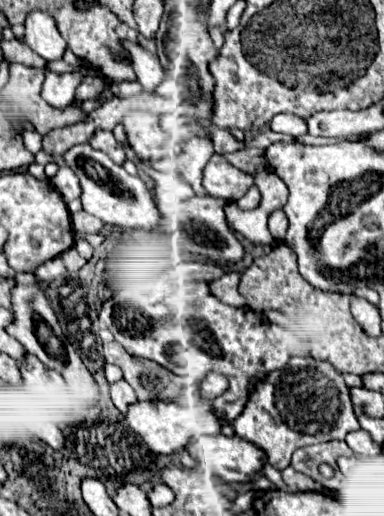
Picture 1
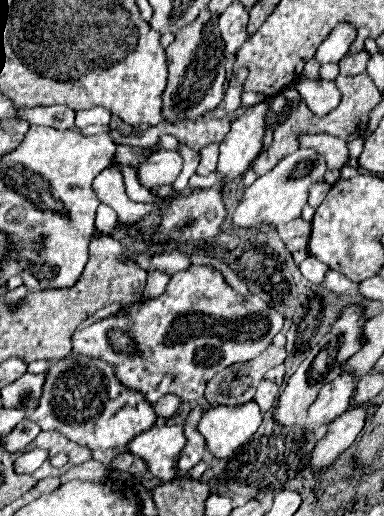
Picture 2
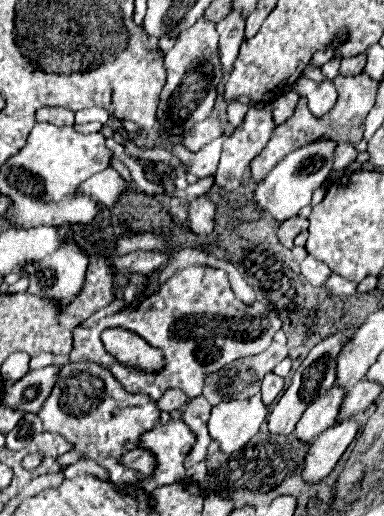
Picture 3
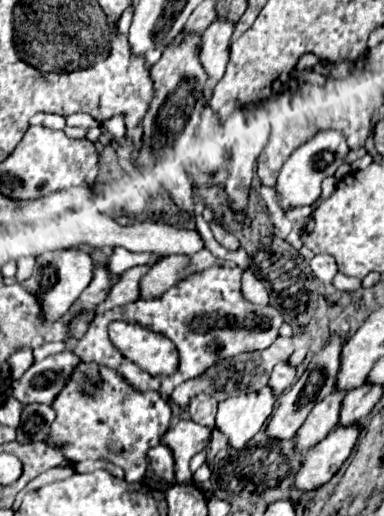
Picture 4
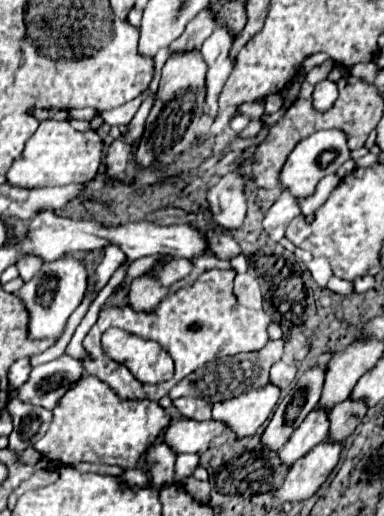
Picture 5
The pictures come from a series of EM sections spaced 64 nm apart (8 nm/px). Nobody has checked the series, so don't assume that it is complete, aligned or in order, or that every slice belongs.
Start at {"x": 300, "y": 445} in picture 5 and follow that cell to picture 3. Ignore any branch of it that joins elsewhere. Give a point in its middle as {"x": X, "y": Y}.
{"x": 321, "y": 414}

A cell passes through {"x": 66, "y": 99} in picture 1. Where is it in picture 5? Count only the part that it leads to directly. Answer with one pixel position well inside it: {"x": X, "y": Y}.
{"x": 325, "y": 96}

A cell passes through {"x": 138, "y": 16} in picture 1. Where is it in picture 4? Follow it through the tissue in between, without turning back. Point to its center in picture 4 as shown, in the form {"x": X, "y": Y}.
{"x": 215, "y": 45}

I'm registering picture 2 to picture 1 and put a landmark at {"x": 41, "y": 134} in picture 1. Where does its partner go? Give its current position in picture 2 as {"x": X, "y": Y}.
{"x": 341, "y": 141}

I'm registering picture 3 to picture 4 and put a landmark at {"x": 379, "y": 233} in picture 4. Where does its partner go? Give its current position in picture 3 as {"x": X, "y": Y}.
{"x": 374, "y": 235}

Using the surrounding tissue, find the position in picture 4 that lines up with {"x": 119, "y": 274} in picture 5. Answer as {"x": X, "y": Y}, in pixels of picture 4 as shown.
{"x": 126, "y": 270}

